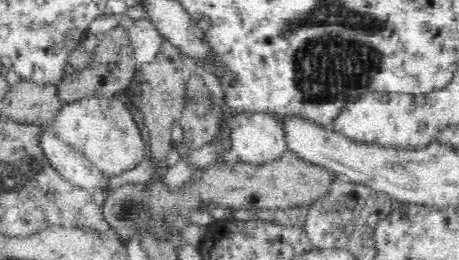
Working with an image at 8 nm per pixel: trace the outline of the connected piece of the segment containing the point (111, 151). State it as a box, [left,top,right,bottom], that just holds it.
[50,98,145,176]

